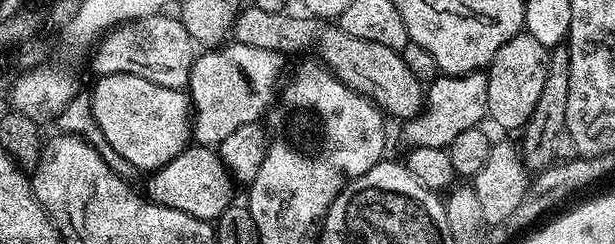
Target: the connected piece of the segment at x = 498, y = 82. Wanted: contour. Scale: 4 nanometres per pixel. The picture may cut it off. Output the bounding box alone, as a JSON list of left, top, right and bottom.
[487,33,549,131]

